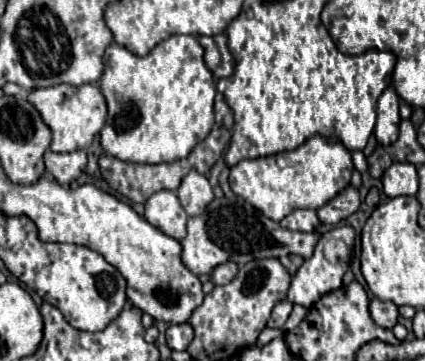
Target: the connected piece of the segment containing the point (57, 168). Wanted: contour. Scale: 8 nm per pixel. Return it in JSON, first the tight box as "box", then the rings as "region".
{"box":[44,151,86,185],"region":[[[46,151],[44,155],[46,169],[56,177],[60,185],[68,185],[80,177],[86,167],[86,151],[72,151],[72,153],[54,153]]]}

